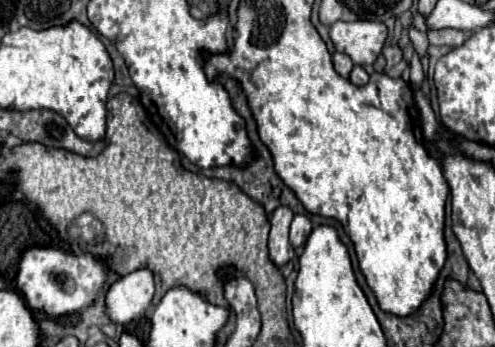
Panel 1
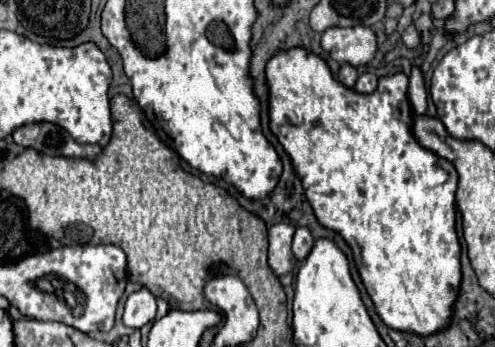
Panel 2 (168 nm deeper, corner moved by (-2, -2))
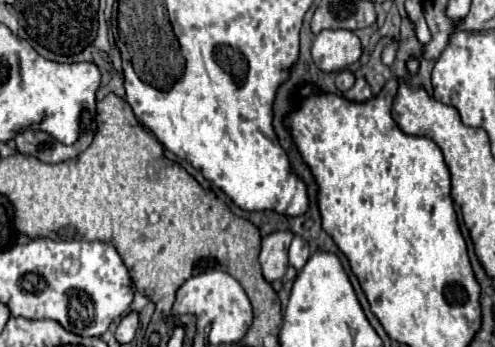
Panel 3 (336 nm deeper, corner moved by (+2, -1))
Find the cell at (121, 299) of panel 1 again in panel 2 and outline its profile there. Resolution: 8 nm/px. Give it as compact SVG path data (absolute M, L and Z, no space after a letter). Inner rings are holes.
M148 290L132 292L124 304L124 316L122 322L128 328L140 330L144 324L152 322L156 316L156 298Z

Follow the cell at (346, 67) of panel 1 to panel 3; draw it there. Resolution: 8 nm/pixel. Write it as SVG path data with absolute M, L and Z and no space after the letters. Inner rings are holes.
M340 71L338 75L336 75L336 87L338 87L338 91L340 93L346 93L350 87L354 85L354 75L350 73L350 71Z

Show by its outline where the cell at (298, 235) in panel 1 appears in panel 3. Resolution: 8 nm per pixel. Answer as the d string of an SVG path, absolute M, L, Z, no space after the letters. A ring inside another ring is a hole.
M294 235L292 245L290 245L290 265L294 265L296 269L302 269L308 257L310 257L310 247L306 239L302 239L300 235Z

